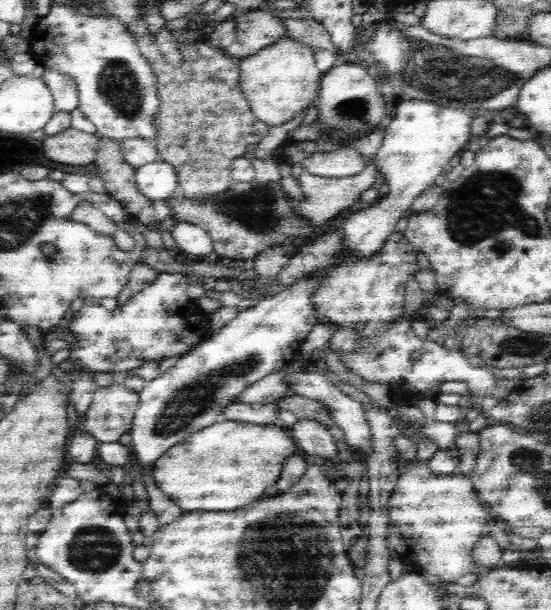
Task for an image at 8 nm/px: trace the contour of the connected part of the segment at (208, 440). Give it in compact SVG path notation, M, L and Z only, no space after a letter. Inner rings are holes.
M215 422L207 428L190 434L181 444L173 446L163 458L157 462L153 480L157 486L167 492L183 510L237 510L251 502L255 502L263 490L275 486L279 480L287 458L300 454L300 448L290 432L281 425L253 424L253 422Z

